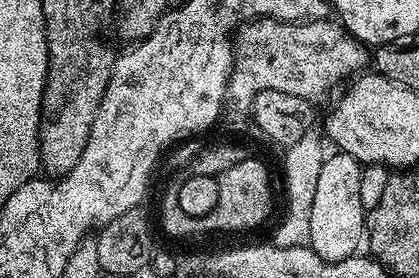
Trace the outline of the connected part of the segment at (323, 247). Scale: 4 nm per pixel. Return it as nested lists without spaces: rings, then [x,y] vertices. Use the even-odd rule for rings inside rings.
[[[334,153],[334,156],[323,158],[320,165],[320,178],[316,180],[316,193],[312,196],[312,218],[308,220],[308,233],[310,243],[314,251],[326,262],[344,261],[353,255],[359,254],[364,236],[367,234],[366,216],[367,208],[360,201],[360,177],[362,176],[363,164],[350,155]]]

